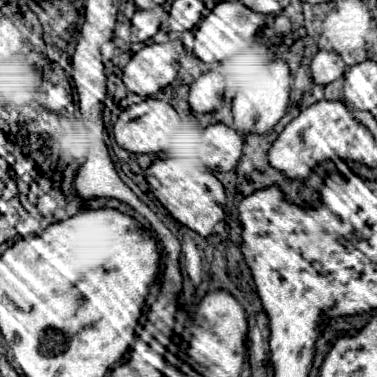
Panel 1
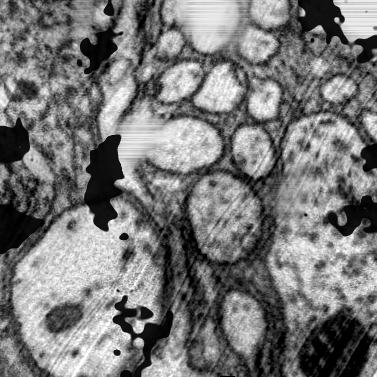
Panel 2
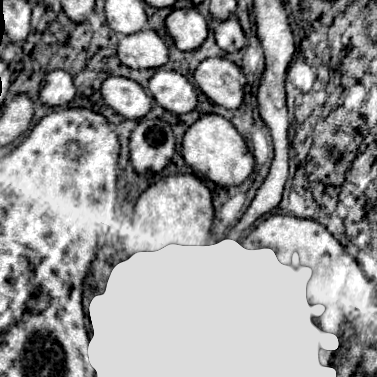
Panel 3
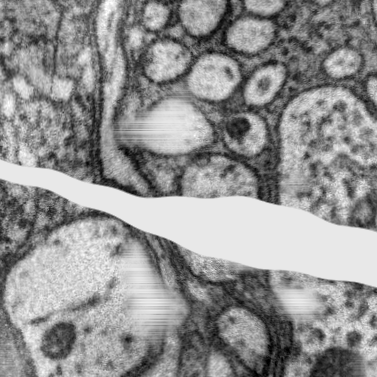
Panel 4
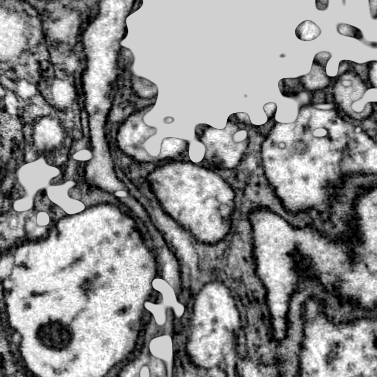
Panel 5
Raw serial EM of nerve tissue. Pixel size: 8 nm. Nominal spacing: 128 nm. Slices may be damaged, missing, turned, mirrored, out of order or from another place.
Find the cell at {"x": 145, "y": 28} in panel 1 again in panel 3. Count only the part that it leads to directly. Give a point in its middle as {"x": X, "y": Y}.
{"x": 228, "y": 35}

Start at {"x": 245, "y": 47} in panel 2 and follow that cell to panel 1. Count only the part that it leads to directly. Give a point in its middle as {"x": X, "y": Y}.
{"x": 230, "y": 27}

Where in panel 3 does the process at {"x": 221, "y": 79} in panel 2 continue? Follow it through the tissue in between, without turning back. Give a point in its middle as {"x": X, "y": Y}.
{"x": 171, "y": 91}

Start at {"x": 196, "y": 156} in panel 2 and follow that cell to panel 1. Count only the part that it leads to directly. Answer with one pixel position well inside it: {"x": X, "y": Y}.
{"x": 144, "y": 128}

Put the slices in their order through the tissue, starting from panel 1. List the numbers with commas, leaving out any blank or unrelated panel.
1, 5, 3, 4, 2

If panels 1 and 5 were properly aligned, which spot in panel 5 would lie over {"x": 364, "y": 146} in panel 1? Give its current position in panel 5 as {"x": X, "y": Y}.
{"x": 359, "y": 142}

